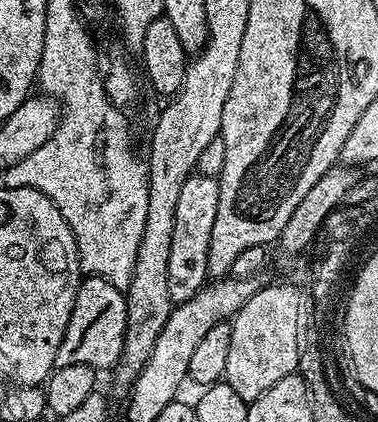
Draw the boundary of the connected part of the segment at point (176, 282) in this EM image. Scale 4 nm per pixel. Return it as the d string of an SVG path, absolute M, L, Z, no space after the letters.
M194 174L186 178L186 186L182 186L174 213L174 234L170 238L170 262L166 274L166 290L173 305L190 302L190 298L209 283L210 230L214 230L214 218L218 218L219 193L220 182L215 176Z

